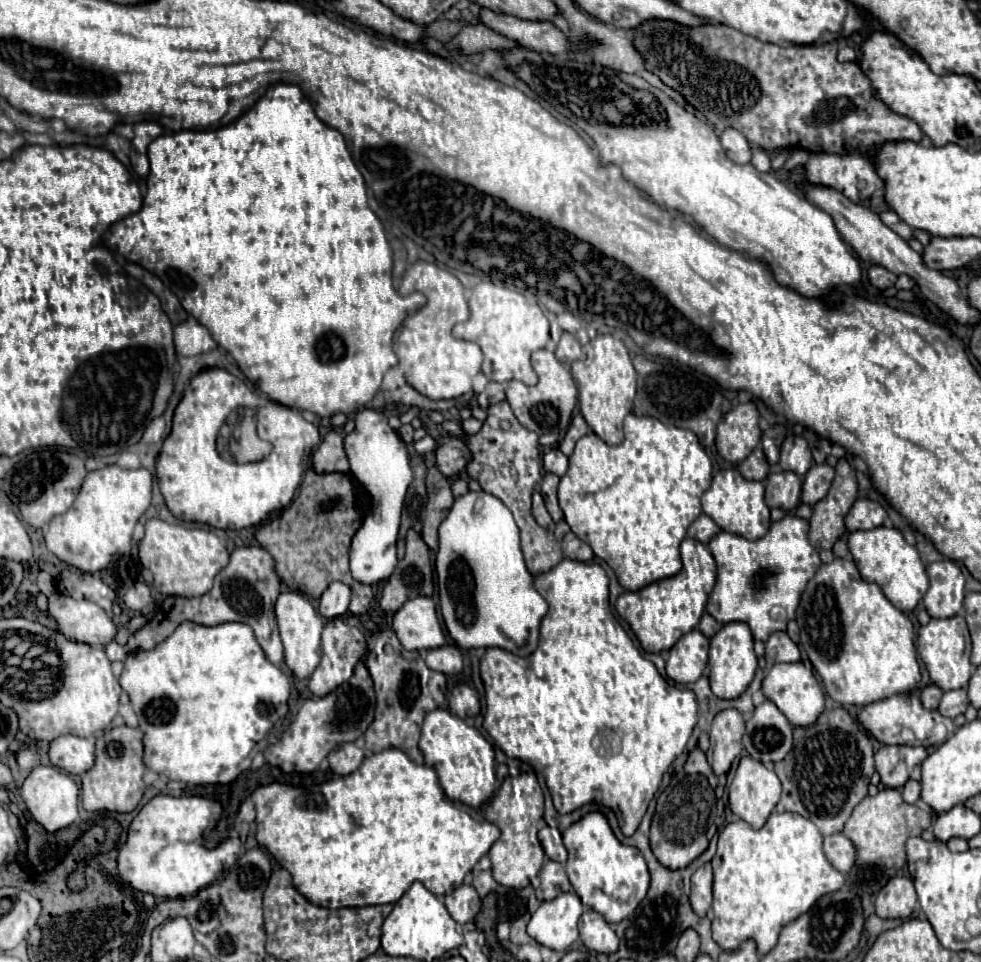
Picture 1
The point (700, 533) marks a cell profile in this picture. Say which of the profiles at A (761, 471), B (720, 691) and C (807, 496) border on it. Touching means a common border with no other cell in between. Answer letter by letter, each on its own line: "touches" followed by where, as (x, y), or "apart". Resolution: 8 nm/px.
A: apart
B: apart
C: apart

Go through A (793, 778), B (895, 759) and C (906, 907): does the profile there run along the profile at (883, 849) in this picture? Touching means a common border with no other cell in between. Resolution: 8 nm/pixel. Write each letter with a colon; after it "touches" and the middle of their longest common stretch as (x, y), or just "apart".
A: touches (852, 812)
B: touches (893, 787)
C: touches (886, 883)

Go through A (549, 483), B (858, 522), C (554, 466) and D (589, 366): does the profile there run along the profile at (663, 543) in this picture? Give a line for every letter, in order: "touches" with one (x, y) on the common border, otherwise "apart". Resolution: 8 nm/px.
A: touches (557, 500)
B: apart
C: touches (567, 467)
D: touches (607, 443)

